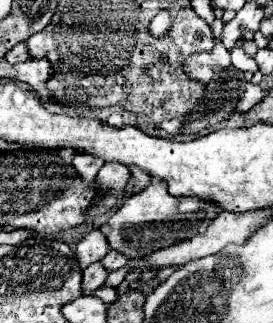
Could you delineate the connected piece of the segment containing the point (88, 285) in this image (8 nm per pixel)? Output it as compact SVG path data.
M92 263L90 267L86 267L82 271L82 293L90 295L92 291L100 289L104 279L106 279L106 275L108 273L104 271L104 267L100 267L100 263Z

